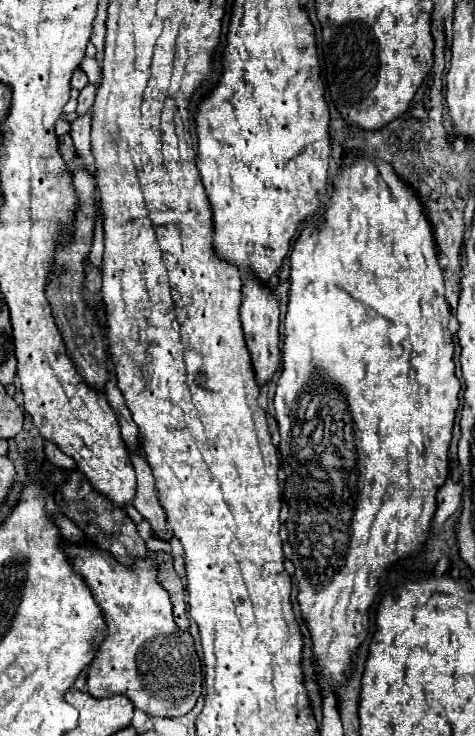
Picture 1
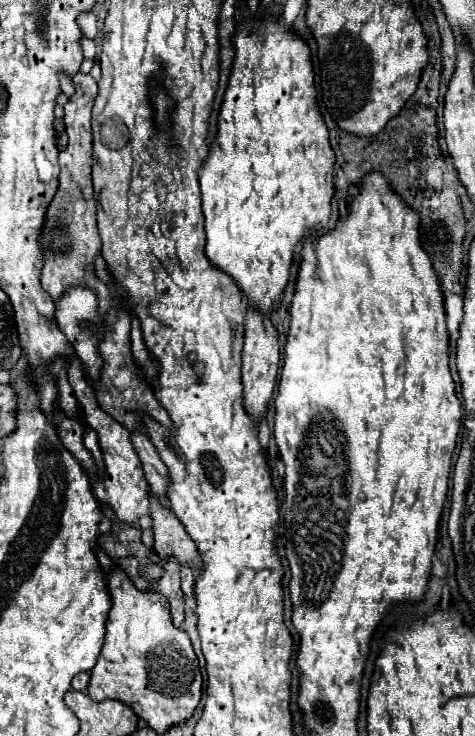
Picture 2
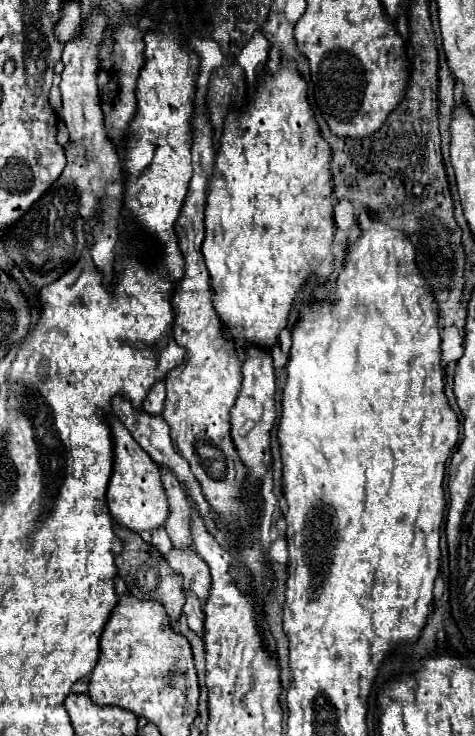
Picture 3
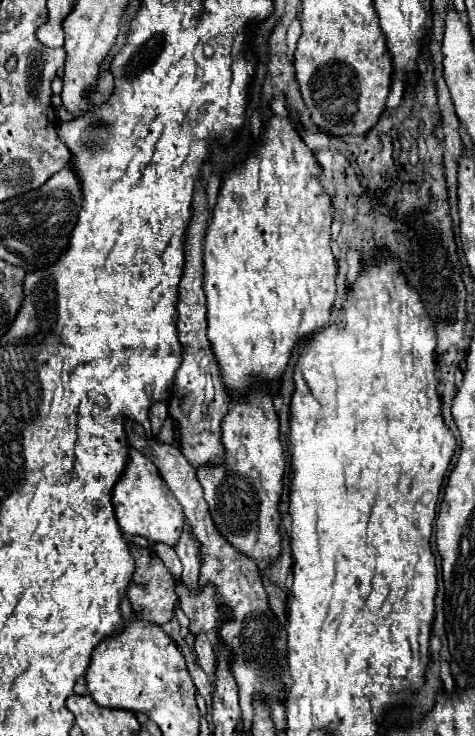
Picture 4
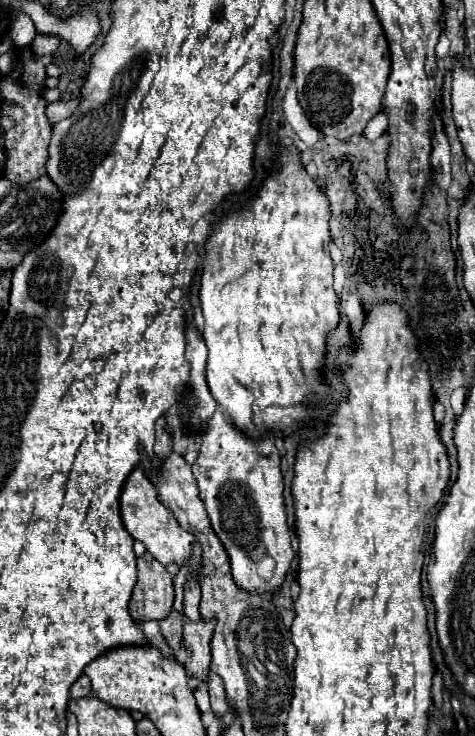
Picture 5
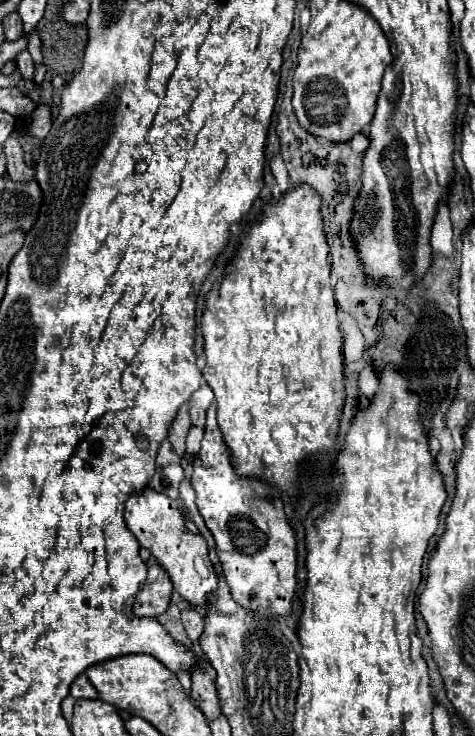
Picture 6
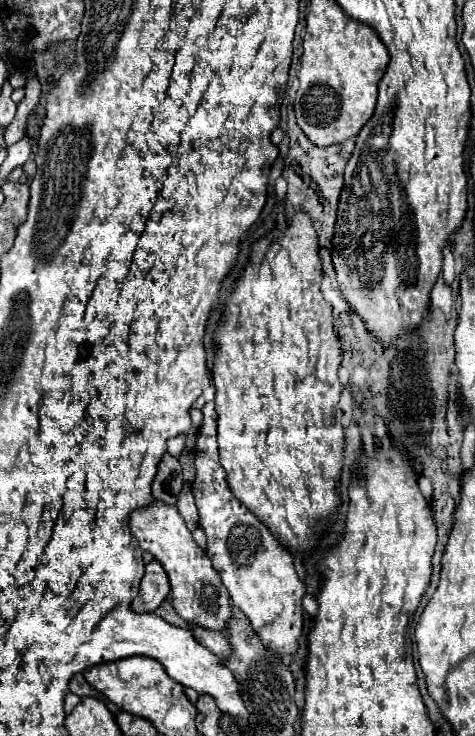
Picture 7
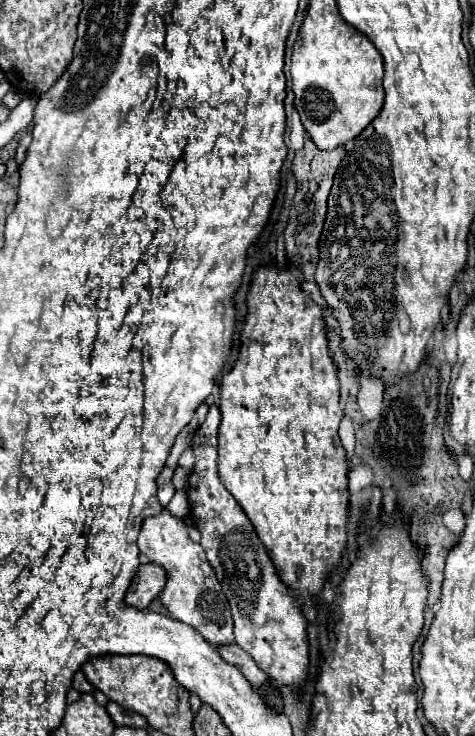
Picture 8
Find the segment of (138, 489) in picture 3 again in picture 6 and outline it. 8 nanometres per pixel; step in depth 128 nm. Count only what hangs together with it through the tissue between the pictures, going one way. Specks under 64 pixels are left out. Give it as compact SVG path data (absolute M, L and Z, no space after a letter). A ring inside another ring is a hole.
M146 488L140 496L132 496L126 502L124 520L126 526L134 532L140 546L148 548L152 556L164 566L174 584L174 592L178 592L190 606L206 608L208 596L218 588L218 578L208 558L206 540L200 534L192 534L184 526L180 502L168 500L168 496L160 496L160 492L152 492L152 488Z

